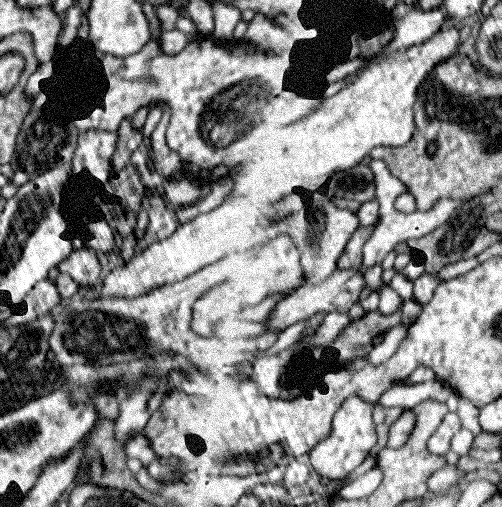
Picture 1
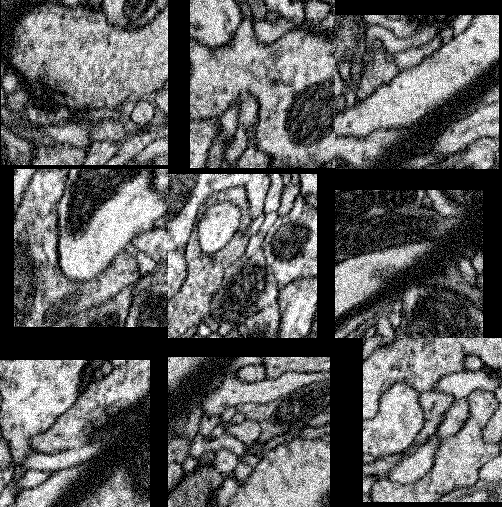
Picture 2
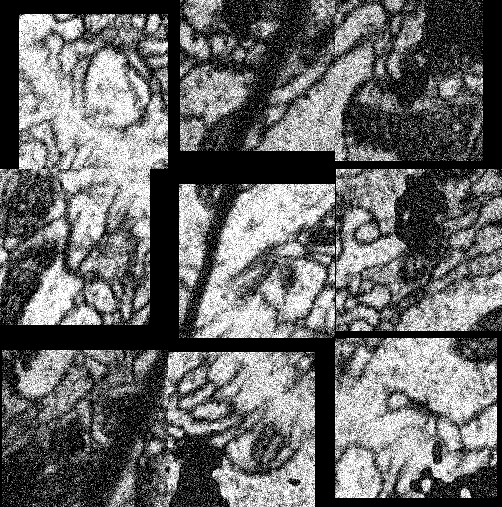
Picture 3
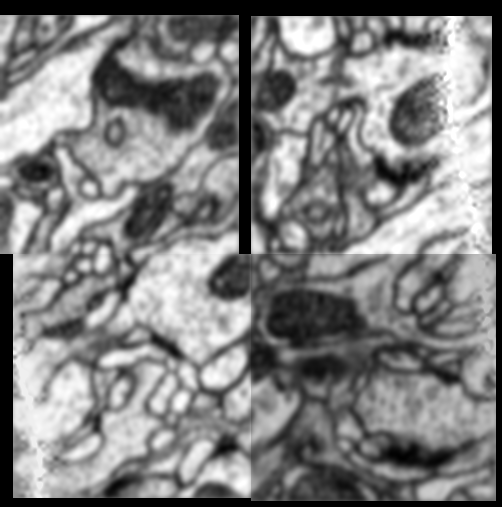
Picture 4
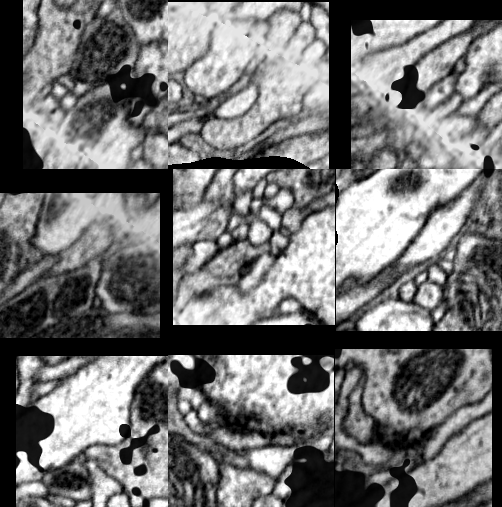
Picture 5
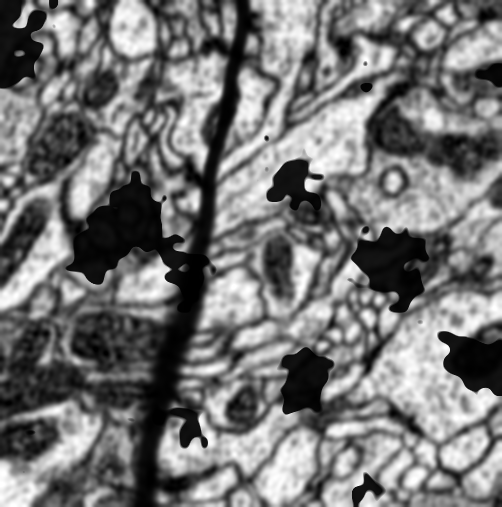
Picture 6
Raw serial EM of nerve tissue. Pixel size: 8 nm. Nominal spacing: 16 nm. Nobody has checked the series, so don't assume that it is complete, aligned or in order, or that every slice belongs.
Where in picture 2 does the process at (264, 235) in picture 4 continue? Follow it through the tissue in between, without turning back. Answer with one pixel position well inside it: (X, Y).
(114, 193)

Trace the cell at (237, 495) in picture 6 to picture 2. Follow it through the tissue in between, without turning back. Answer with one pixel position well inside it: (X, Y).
(143, 115)

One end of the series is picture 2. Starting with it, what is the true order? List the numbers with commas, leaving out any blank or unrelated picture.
2, 3, 5, 1, 4, 6

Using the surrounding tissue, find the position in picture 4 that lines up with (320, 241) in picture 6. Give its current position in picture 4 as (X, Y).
(43, 197)

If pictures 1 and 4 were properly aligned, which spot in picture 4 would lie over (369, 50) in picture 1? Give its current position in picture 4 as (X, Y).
(47, 37)

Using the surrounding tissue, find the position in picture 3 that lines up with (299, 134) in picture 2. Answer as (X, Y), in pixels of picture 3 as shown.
(211, 198)

